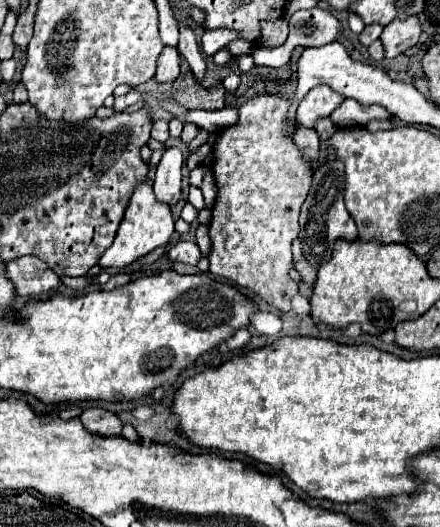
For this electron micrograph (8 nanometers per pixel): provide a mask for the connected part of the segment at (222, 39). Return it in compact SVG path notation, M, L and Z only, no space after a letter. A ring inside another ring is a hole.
M216 29L216 31L206 31L202 35L202 49L206 55L214 55L220 47L238 41L240 33L238 31L228 31L228 29Z

